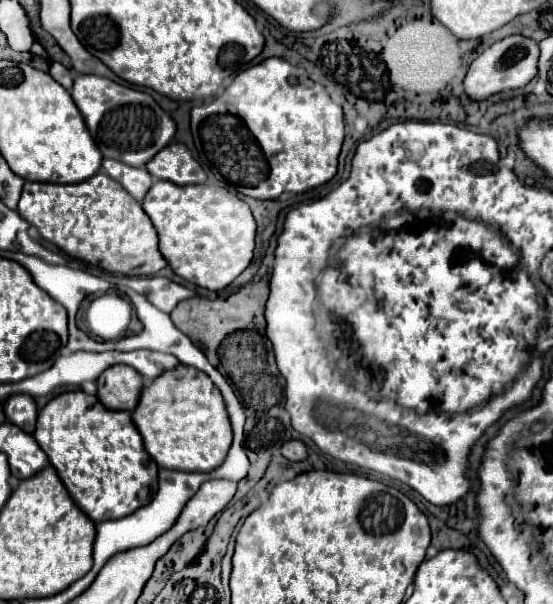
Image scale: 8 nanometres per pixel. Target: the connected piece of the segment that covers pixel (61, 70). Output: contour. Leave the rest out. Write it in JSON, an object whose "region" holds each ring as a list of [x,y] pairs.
{"region":[[[51,63],[51,77],[57,81],[57,83],[61,83],[67,91],[71,91],[71,87],[73,87],[73,75],[71,75],[71,71],[67,69],[67,67],[63,67],[61,63]]]}

